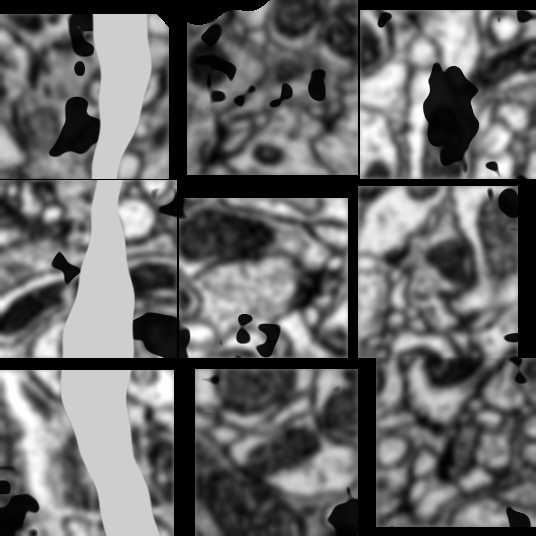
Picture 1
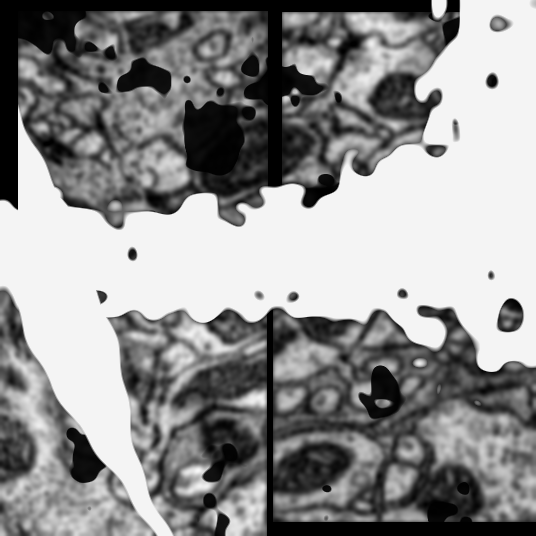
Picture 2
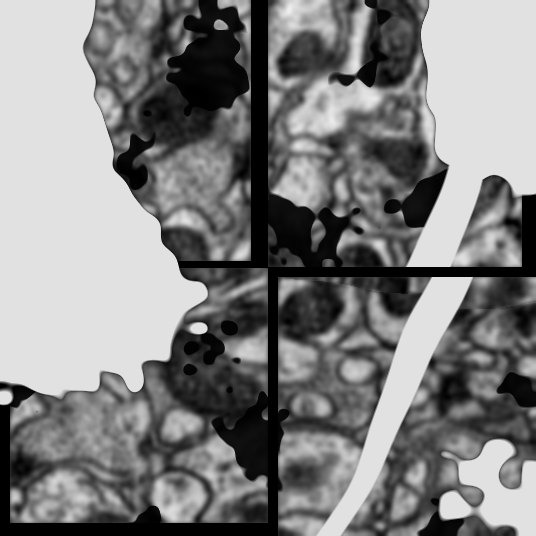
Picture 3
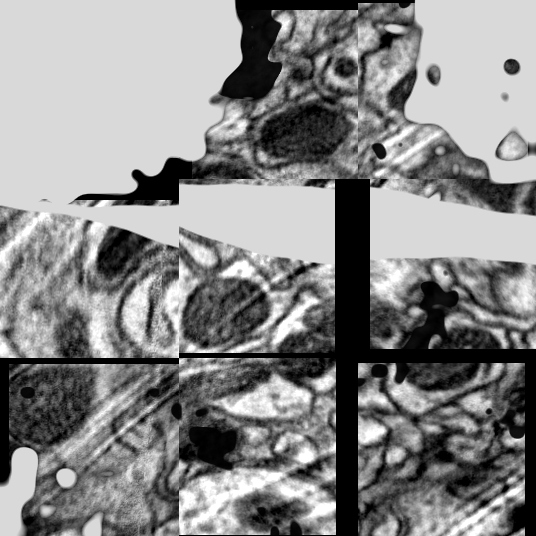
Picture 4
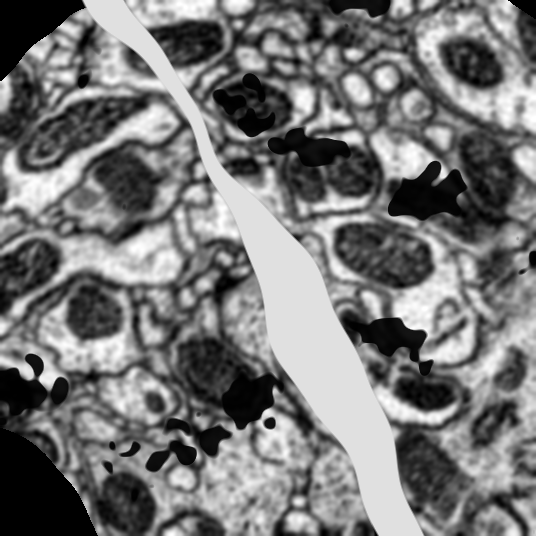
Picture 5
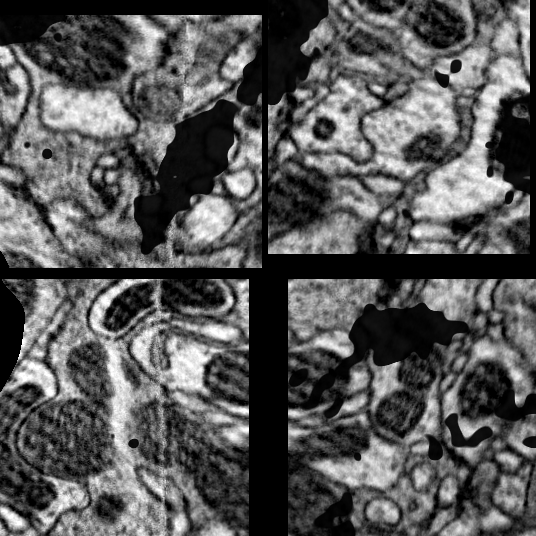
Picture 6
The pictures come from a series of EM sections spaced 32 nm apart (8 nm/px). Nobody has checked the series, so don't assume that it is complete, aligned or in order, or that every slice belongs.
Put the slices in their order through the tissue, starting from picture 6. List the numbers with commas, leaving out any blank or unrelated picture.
6, 1, 3, 4, 5, 2

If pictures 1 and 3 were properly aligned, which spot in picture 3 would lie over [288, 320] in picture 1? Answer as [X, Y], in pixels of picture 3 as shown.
[230, 196]

